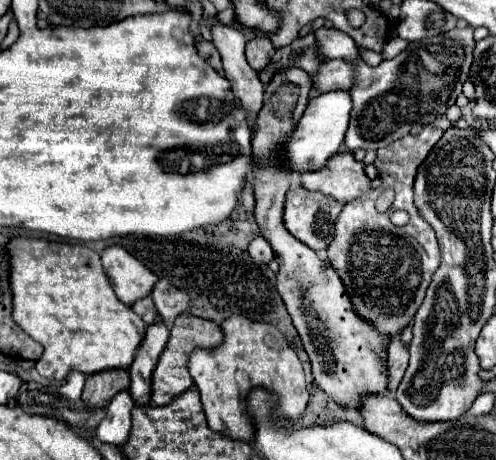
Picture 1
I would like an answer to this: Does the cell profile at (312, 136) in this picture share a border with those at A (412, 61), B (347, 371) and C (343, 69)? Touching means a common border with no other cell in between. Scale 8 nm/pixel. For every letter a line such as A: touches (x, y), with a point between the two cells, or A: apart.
A: touches (349, 116)
B: touches (294, 128)
C: touches (336, 89)

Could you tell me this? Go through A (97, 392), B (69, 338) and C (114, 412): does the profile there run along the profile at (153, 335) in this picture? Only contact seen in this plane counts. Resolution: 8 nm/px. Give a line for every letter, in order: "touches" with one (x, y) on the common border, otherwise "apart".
A: touches (129, 379)
B: touches (138, 348)
C: touches (131, 397)

